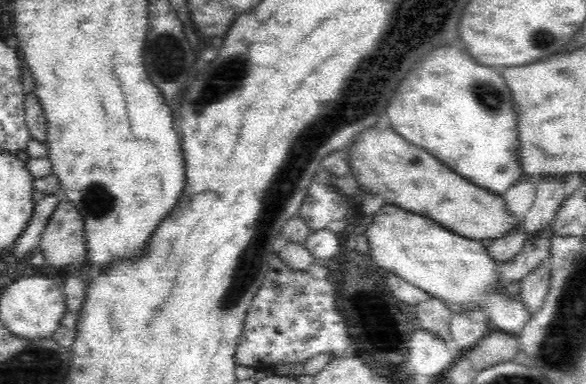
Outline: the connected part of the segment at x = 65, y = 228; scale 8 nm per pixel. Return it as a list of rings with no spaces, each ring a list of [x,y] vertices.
[[[60,197],[41,235],[39,247],[46,263],[63,267],[86,259],[84,218],[74,202]]]

